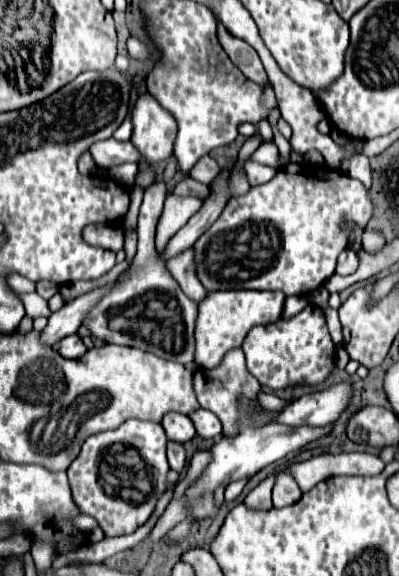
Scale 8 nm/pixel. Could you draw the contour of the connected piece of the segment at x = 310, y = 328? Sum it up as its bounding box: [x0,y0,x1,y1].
[244,305,336,389]

